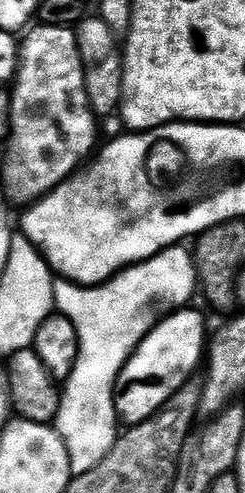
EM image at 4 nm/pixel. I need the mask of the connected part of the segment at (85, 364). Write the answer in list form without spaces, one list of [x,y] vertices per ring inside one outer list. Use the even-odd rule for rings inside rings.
[[[183,246],[167,248],[140,264],[132,264],[103,284],[84,286],[56,279],[58,315],[73,322],[79,339],[79,357],[70,378],[62,385],[59,412],[53,421],[55,431],[69,450],[72,477],[94,472],[118,441],[121,421],[115,415],[115,384],[123,367],[155,327],[155,312],[170,314],[186,309],[194,296],[197,296],[195,257]]]

